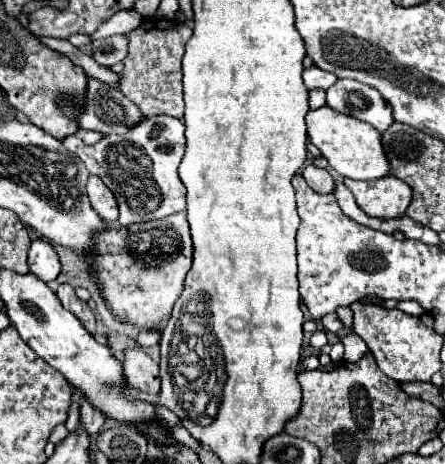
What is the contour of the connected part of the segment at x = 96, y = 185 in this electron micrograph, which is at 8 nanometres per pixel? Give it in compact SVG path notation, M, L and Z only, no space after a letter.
M90 175L88 185L86 185L86 191L88 191L88 199L90 199L94 211L106 223L112 223L114 225L118 221L118 203L114 199L114 193L96 175Z

